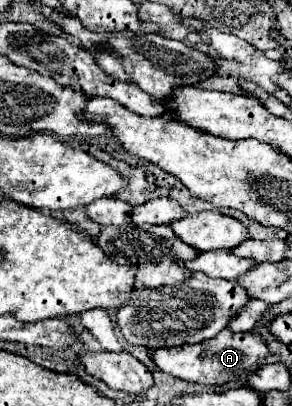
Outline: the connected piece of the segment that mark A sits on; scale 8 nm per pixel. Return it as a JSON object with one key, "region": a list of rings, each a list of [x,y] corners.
{"region":[[[230,329],[220,331],[220,335],[206,339],[198,345],[180,345],[180,347],[168,347],[158,349],[152,353],[154,363],[184,381],[200,383],[200,385],[226,385],[232,381],[238,381],[238,387],[248,385],[248,377],[252,375],[252,363],[258,363],[258,369],[262,367],[262,361],[270,355],[266,341],[258,333],[232,333]]]}

